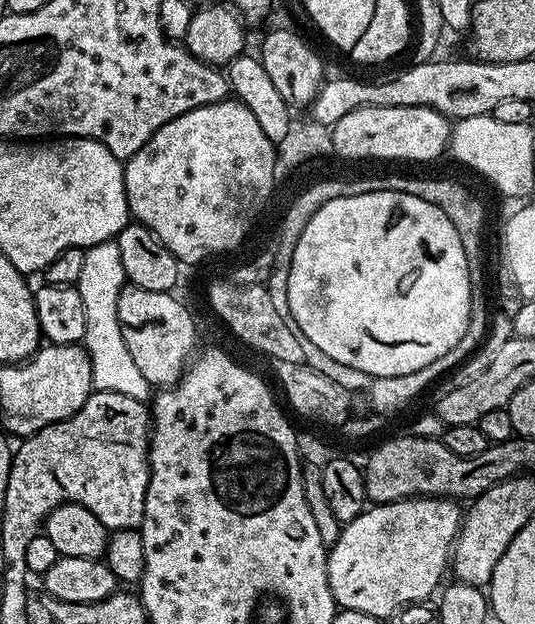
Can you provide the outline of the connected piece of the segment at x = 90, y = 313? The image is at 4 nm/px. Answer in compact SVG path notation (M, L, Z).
M116 240L100 242L85 250L83 269L75 284L79 300L83 300L83 317L87 319L83 345L89 353L94 391L119 392L123 396L131 396L131 400L148 403L151 398L150 384L143 380L143 372L139 372L135 360L131 360L131 352L127 352L127 344L123 344L123 332L119 328L119 292L126 284Z

